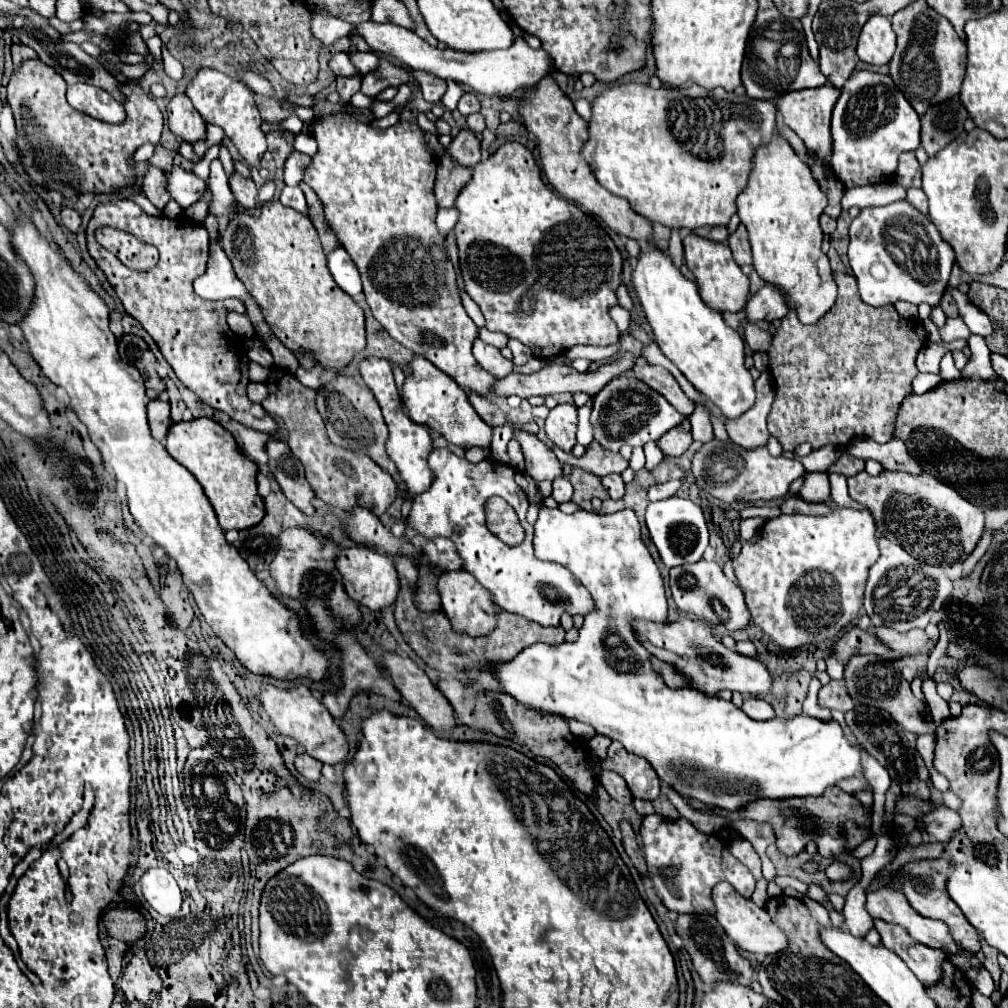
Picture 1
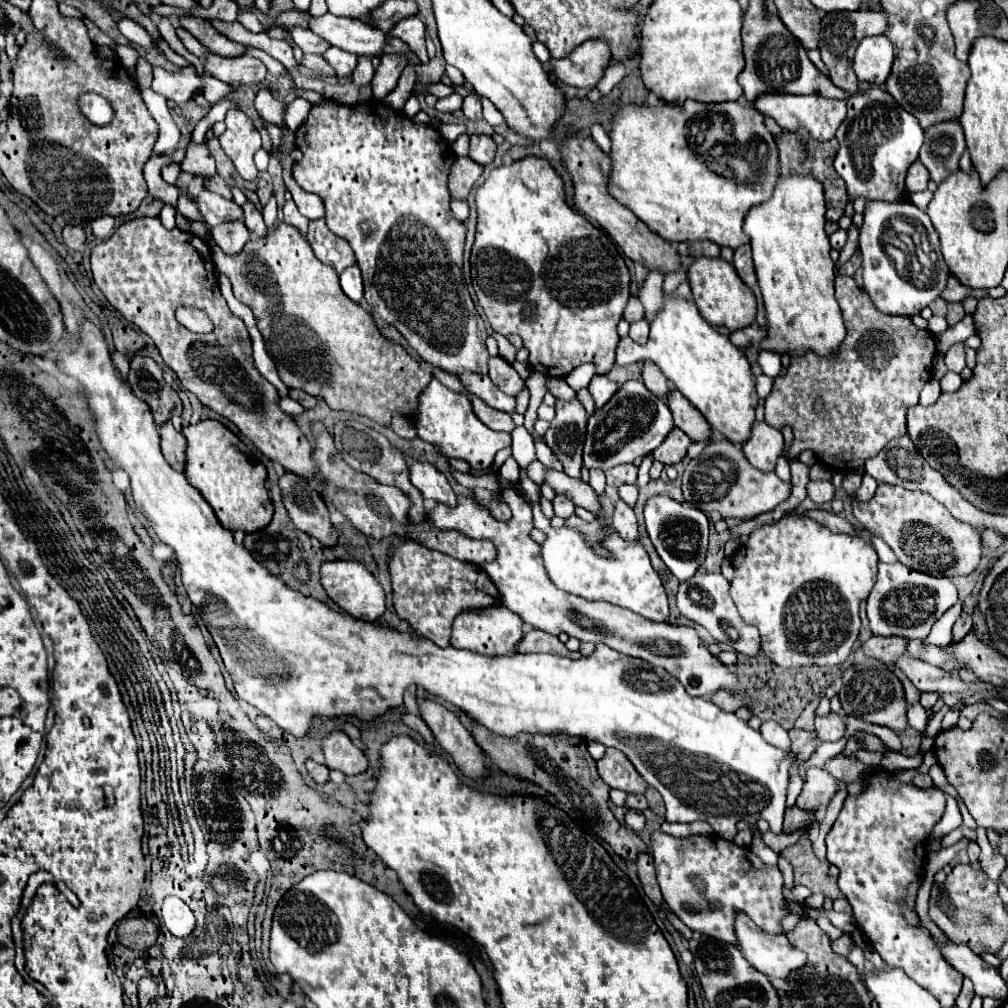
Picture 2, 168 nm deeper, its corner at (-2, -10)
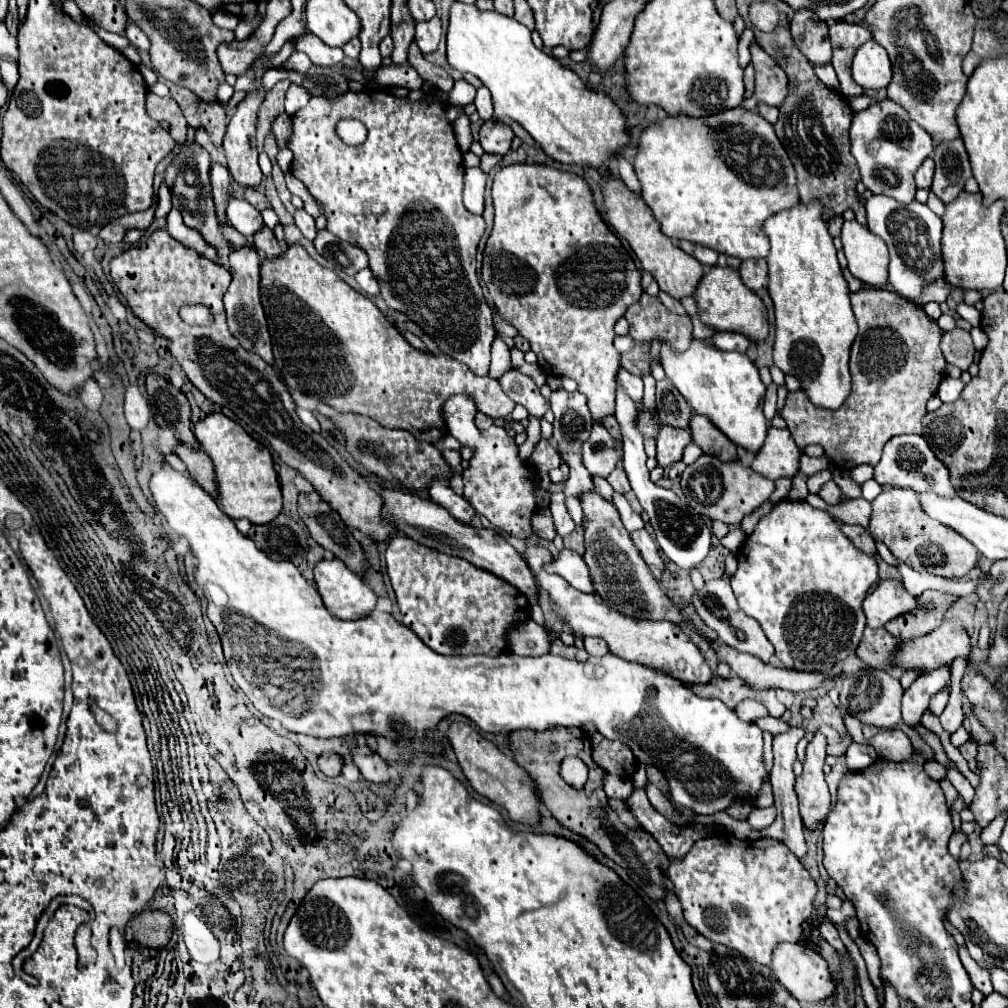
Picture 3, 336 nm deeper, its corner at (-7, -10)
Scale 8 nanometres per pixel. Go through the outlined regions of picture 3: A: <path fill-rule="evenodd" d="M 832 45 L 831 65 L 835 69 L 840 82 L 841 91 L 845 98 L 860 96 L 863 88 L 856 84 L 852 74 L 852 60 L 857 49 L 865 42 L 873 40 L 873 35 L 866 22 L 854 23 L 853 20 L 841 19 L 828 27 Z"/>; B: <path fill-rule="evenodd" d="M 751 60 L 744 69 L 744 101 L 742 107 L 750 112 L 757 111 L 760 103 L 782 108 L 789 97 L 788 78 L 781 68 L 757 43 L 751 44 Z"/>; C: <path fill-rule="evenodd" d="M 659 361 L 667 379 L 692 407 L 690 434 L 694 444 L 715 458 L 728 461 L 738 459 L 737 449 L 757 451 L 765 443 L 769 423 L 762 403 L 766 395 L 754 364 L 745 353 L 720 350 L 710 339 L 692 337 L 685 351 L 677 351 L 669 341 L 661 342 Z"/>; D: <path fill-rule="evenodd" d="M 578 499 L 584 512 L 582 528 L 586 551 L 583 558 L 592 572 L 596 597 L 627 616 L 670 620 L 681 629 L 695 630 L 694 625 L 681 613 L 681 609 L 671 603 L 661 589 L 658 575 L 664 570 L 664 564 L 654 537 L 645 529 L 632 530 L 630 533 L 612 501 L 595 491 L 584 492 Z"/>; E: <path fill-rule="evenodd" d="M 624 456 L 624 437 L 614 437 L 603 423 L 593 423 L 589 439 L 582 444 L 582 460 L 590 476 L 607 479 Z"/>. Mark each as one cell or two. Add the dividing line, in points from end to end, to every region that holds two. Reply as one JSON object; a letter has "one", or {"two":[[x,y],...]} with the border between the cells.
{"A":"one","B":{"two":[[750,63],[753,65],[755,72],[754,86],[752,94],[744,99]]},"C":{"two":[[694,413],[704,415],[737,448]]},"D":{"two":[[630,533],[630,540],[640,553],[642,559],[658,574]]},"E":"one"}

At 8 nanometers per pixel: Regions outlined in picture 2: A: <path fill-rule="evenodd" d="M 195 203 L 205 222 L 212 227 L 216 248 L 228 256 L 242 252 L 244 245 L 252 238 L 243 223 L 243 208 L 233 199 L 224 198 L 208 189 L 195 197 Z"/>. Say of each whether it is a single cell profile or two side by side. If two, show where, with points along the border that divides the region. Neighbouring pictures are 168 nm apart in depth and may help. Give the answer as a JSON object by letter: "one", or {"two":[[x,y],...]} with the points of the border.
{"A":{"two":[[242,220],[232,220],[212,227]]}}

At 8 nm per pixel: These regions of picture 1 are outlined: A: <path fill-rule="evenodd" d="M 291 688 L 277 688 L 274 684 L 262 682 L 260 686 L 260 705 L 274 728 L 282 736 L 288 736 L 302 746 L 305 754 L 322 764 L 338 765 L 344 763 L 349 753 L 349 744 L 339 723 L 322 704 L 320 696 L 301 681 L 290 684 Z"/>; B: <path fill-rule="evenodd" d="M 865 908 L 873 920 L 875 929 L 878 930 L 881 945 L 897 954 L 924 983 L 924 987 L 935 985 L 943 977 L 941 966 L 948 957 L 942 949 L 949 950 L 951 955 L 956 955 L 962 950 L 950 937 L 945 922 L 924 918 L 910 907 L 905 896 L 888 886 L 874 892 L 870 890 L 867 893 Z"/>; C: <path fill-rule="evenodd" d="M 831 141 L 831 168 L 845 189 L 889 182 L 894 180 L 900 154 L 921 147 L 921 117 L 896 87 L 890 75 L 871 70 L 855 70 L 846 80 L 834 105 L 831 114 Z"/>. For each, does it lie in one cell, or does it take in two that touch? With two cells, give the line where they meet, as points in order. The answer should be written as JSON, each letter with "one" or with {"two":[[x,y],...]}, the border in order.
{"A":"one","B":{"two":[[873,921],[876,918],[880,918],[896,923],[916,941],[929,947],[941,949]]},"C":"one"}

